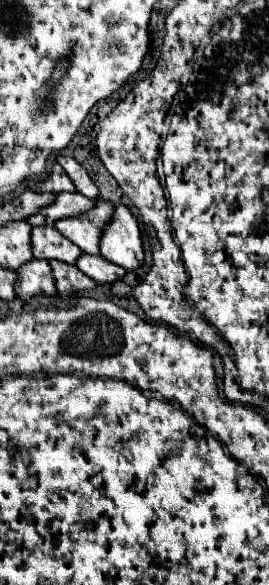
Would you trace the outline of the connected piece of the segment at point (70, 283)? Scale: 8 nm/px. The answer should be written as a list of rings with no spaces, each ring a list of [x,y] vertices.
[[[51,259],[49,265],[53,269],[57,291],[61,295],[69,295],[69,293],[83,291],[83,289],[93,289],[97,285],[91,277],[81,273],[75,265],[69,265],[69,263],[63,263],[63,261],[55,261],[55,259]]]

